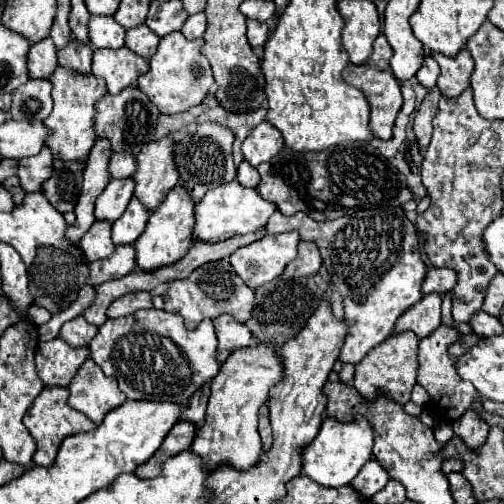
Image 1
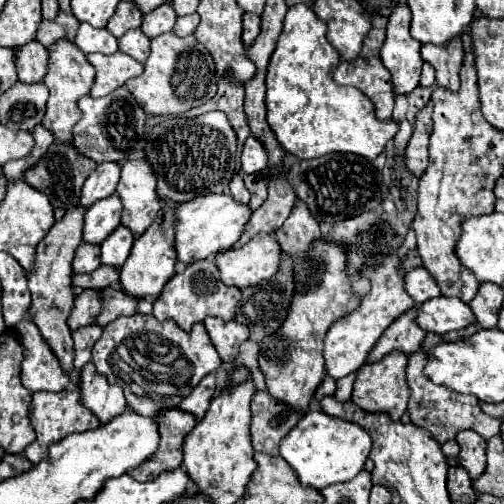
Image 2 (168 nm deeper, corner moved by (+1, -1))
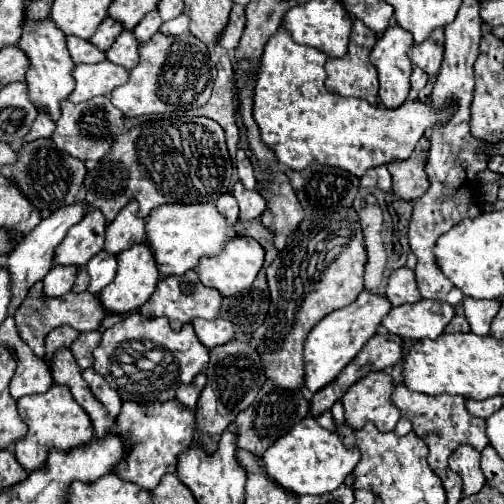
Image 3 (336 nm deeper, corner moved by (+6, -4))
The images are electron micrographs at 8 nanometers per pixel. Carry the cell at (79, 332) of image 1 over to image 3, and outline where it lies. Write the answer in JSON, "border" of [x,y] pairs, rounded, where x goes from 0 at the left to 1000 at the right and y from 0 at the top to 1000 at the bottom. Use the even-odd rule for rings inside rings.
{"border":[[[171,657],[171,661],[159,661],[159,669],[143,681],[139,696],[147,700],[147,708],[151,708],[151,716],[155,716],[163,736],[183,728],[183,720],[187,720],[183,696],[198,681],[198,673],[202,673],[198,657]]]}

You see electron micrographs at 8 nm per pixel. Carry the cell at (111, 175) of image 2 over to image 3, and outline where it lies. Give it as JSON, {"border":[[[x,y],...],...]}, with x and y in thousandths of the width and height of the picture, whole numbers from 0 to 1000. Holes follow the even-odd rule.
{"border":[[[163,399],[147,403],[147,407],[135,407],[135,411],[123,411],[119,419],[107,419],[95,435],[79,438],[75,450],[67,458],[60,458],[36,486],[32,494],[24,498],[24,506],[16,506],[16,542],[20,542],[20,577],[24,577],[24,593],[20,593],[20,605],[16,605],[16,625],[28,625],[32,613],[40,609],[40,601],[52,593],[60,569],[75,558],[87,554],[87,546],[103,534],[103,506],[107,506],[107,494],[115,490],[115,482],[127,474],[127,466],[135,462],[135,454],[143,446],[151,446],[163,427],[171,427],[171,411]]]}

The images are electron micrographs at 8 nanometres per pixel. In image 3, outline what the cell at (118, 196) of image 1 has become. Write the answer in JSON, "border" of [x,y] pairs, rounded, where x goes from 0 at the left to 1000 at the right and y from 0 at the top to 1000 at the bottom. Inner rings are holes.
{"border":[[[175,419],[159,442],[139,450],[127,478],[107,498],[111,526],[171,526],[187,506],[202,498],[210,438],[198,419]]]}

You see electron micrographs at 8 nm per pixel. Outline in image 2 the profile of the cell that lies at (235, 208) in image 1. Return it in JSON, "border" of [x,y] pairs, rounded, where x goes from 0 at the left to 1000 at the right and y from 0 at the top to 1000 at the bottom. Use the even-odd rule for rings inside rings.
{"border":[[[411,385],[411,389],[395,389],[379,401],[355,405],[347,417],[347,429],[351,429],[351,464],[347,464],[351,512],[367,524],[379,524],[387,516],[403,516],[403,512],[427,504],[427,500],[450,496],[454,488],[462,488],[474,476],[498,425],[502,425],[502,417],[494,413],[494,405],[462,397],[458,385]]]}

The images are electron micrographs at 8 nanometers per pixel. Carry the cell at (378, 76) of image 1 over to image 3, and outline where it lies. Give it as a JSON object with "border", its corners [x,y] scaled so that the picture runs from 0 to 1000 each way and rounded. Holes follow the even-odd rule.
{"border":[[[706,38],[698,50],[690,105],[683,113],[647,121],[647,145],[651,145],[647,173],[679,192],[698,188],[698,192],[722,192],[730,204],[750,204],[750,141],[746,141],[746,133],[738,133],[738,125],[730,117],[742,85],[746,85],[746,65]]]}

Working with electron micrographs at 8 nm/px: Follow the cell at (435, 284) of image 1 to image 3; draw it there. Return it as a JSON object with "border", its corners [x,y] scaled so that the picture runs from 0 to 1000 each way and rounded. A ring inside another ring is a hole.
{"border":[[[794,530],[794,534],[778,538],[778,546],[770,550],[762,589],[774,597],[778,609],[833,597],[837,589],[833,589],[833,577],[825,577],[821,538],[810,534],[810,530]]]}

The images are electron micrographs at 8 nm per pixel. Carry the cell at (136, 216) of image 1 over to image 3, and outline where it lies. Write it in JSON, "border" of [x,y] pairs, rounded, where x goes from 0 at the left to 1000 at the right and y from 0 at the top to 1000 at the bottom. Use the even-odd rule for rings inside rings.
{"border":[[[202,498],[198,506],[190,506],[190,514],[179,514],[171,534],[175,534],[175,546],[179,546],[179,565],[175,565],[171,577],[183,581],[183,585],[194,585],[202,577],[202,569],[210,569],[226,554],[230,510]]]}

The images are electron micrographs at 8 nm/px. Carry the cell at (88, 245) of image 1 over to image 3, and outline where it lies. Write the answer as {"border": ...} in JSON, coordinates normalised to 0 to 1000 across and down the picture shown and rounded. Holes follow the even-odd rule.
{"border":[[[103,530],[87,550],[87,581],[99,589],[119,589],[135,581],[151,554],[151,530]]]}

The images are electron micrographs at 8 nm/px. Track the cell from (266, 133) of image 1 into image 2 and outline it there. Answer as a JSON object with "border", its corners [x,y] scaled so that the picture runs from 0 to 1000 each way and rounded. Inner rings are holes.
{"border":[[[494,270],[486,290],[482,290],[482,306],[478,306],[478,333],[486,345],[506,345],[518,341],[522,333],[530,333],[530,302],[526,290],[518,286],[518,278],[510,270]]]}

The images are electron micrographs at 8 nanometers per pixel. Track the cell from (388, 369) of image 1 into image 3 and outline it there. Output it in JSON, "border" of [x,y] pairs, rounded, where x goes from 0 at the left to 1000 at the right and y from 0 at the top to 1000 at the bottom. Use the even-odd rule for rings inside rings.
{"border":[[[738,736],[706,756],[675,792],[687,819],[687,843],[718,851],[726,835],[738,835],[754,855],[782,855],[794,815],[778,808],[778,772],[778,748],[762,736]]]}

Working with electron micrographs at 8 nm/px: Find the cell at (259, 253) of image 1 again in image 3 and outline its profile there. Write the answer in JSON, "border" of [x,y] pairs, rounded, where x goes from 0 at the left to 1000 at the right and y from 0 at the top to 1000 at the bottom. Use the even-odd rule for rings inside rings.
{"border":[[[464,470],[444,486],[444,498],[429,510],[401,510],[385,538],[397,546],[397,558],[413,569],[437,577],[440,589],[456,589],[480,573],[492,573],[524,522],[524,494],[500,470]]]}

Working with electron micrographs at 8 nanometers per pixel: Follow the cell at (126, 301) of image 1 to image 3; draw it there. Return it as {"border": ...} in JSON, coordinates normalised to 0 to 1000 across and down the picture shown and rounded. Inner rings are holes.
{"border":[[[71,562],[71,569],[63,569],[63,577],[56,581],[56,593],[44,601],[40,617],[32,617],[28,633],[32,633],[32,649],[36,661],[44,669],[44,677],[67,696],[71,708],[87,704],[87,669],[123,645],[139,645],[151,657],[183,657],[198,649],[198,637],[206,633],[206,613],[194,597],[190,585],[175,585],[175,581],[135,581],[123,589],[91,589],[83,581],[83,565]]]}

